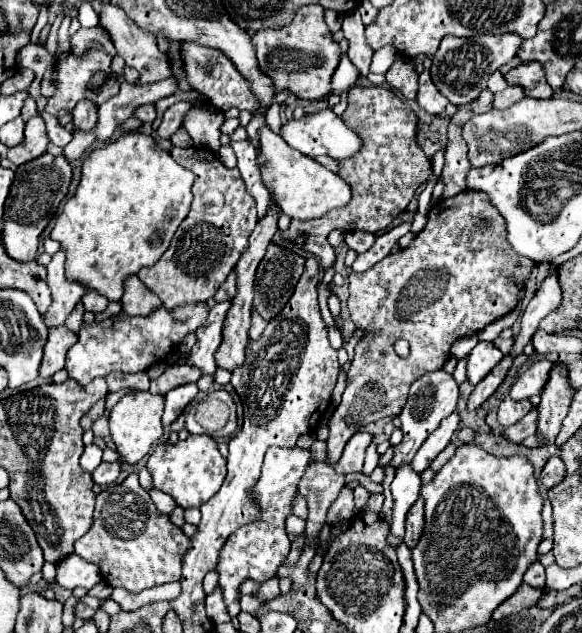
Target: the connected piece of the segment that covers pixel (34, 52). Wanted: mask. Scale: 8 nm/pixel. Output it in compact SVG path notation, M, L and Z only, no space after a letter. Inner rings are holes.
M30 42L19 51L16 61L20 67L30 68L35 73L29 95L37 99L41 95L41 80L47 68L54 64L54 56L51 56L44 46Z

